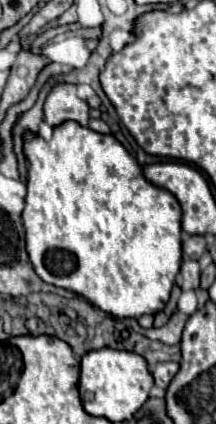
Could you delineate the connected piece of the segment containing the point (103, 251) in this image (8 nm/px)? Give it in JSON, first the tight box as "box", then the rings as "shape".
{"box":[22,121,182,319],"shape":[[[64,121],[54,127],[52,139],[44,141],[42,137],[34,137],[34,133],[26,131],[24,133],[24,147],[22,147],[26,161],[28,161],[28,195],[26,195],[26,205],[22,211],[22,221],[26,229],[26,251],[30,255],[30,261],[38,273],[38,277],[50,285],[64,287],[68,291],[74,291],[82,295],[84,299],[92,301],[98,305],[102,311],[114,315],[114,317],[134,317],[138,319],[140,315],[154,315],[164,309],[164,301],[170,297],[170,289],[174,285],[174,279],[180,271],[180,259],[182,259],[182,243],[180,243],[180,233],[182,233],[182,211],[180,203],[162,187],[154,187],[150,181],[144,179],[140,165],[136,159],[124,149],[124,145],[114,137],[114,135],[102,135],[92,131],[90,127],[82,127],[76,121]]]}

